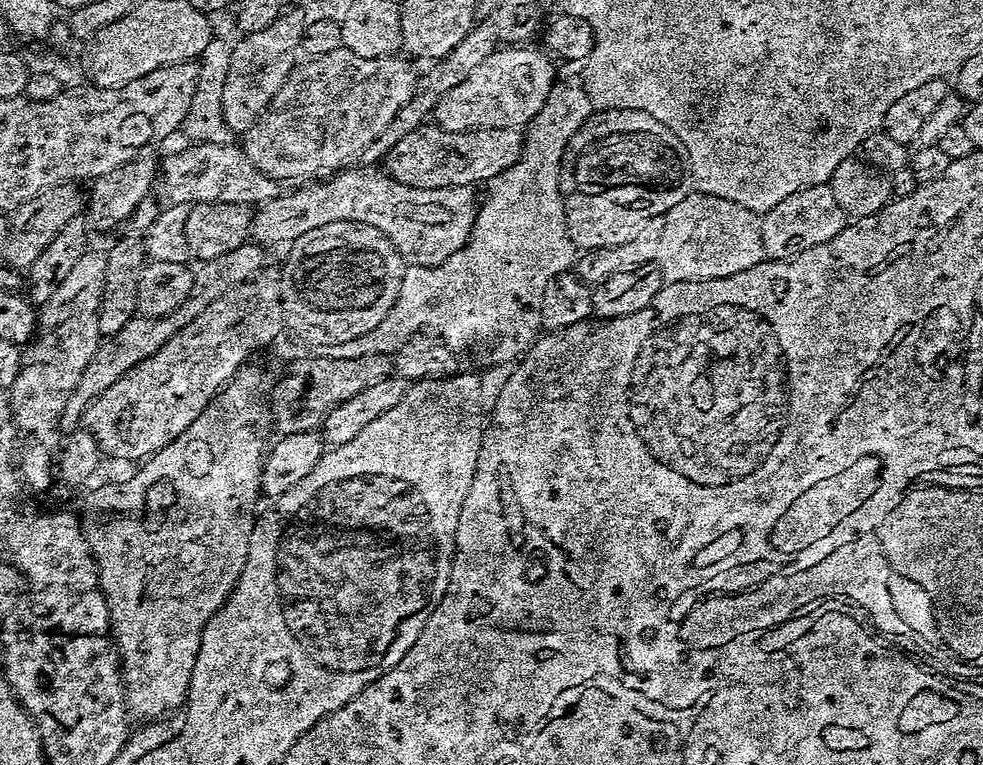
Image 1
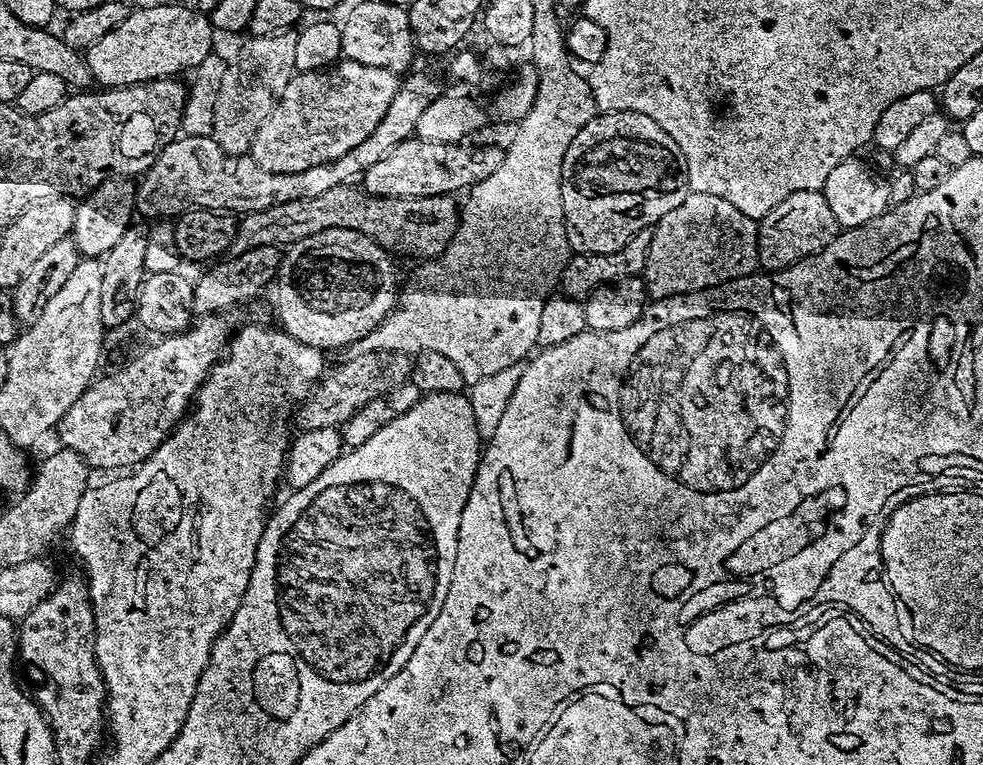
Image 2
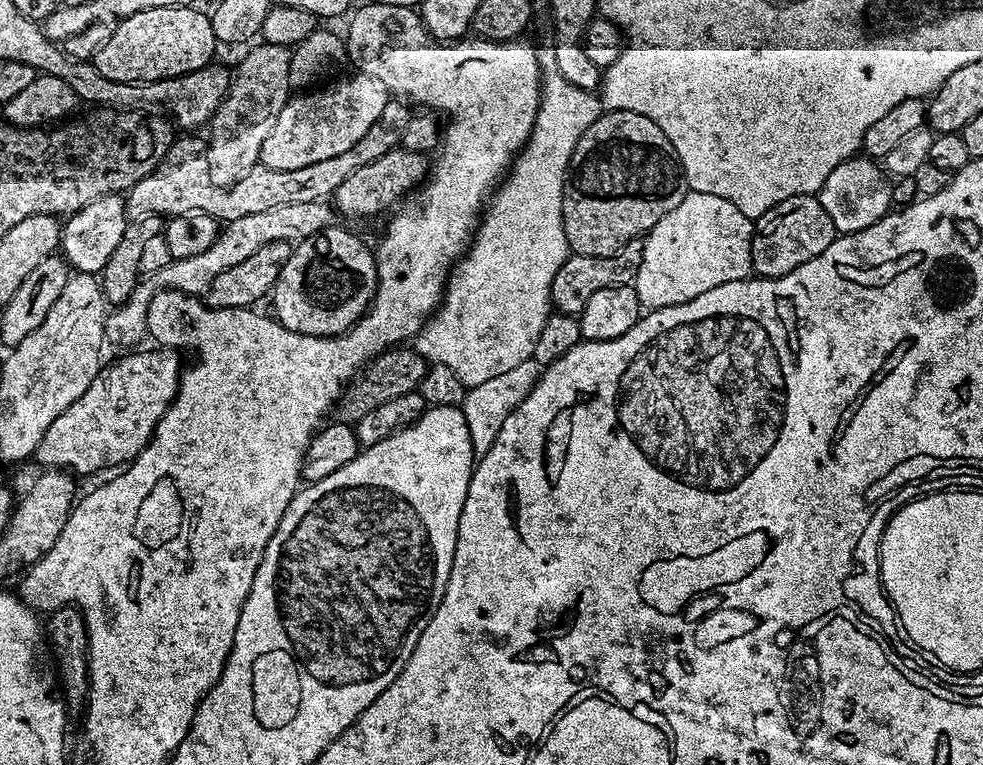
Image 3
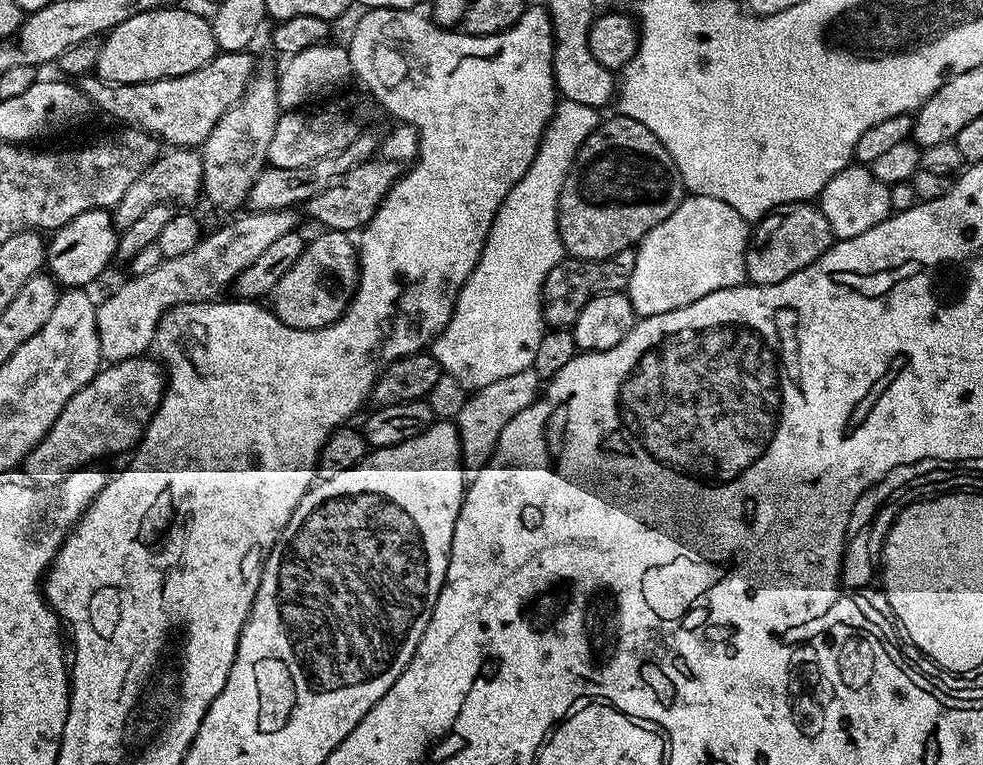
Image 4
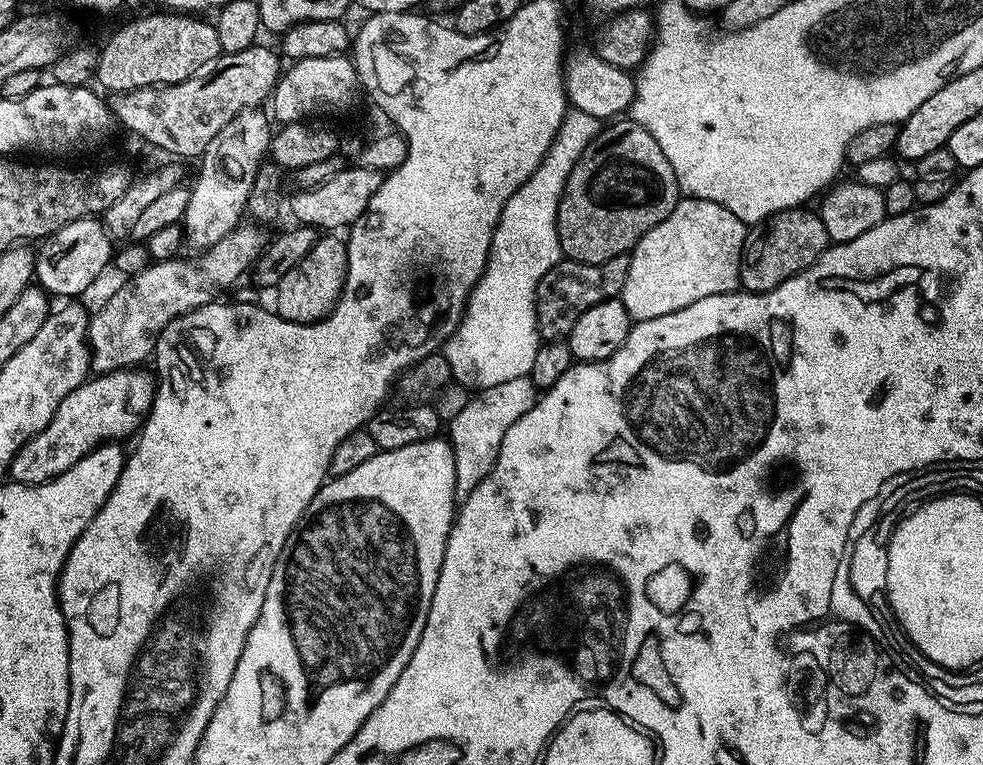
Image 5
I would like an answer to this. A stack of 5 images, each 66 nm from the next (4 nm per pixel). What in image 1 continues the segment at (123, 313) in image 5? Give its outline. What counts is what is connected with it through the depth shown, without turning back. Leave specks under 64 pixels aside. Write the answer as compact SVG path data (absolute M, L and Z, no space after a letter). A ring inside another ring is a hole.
M352 166L347 170L337 171L319 182L297 187L300 188L297 192L285 191L273 200L268 200L255 209L251 239L261 246L269 246L268 244L288 246L292 241L302 238L302 234L318 230L318 226L330 226L330 222L358 222L377 228L395 246L405 265L414 266L438 266L446 262L450 254L462 250L462 246L468 243L468 236L472 233L478 209L478 196L476 200L475 194L472 193L475 191L471 187L415 188L394 179L387 171L376 171L380 170L372 166Z

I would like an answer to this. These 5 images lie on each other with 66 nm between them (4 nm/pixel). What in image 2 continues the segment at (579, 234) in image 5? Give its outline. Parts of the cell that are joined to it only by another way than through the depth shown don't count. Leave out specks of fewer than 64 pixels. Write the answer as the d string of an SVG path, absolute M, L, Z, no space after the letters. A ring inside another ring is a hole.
M600 112L575 135L562 162L562 210L568 247L573 253L610 254L616 252L634 234L652 228L674 206L682 206L689 194L686 154L650 118L641 112Z

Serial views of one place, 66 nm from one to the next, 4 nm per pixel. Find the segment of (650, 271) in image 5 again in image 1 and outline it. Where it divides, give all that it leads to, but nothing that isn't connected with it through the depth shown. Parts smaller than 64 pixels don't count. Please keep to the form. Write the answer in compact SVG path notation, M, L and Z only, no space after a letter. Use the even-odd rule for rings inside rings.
M695 190L689 192L678 206L665 212L662 226L662 246L658 246L658 265L665 281L677 284L683 280L717 280L730 274L742 274L742 270L750 270L750 266L763 264L766 257L762 246L761 213L750 210L738 202L730 202L726 198L708 196L705 192Z

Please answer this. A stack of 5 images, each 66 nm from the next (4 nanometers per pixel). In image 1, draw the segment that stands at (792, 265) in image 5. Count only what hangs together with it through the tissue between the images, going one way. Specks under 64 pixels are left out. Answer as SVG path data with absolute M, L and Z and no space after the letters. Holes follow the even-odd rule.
M831 183L815 184L809 188L790 194L790 198L782 198L778 206L774 206L762 216L762 246L764 255L769 260L790 260L805 252L807 248L818 246L822 242L830 242L834 234L844 228L846 214L842 206L838 206L838 198L834 198Z

